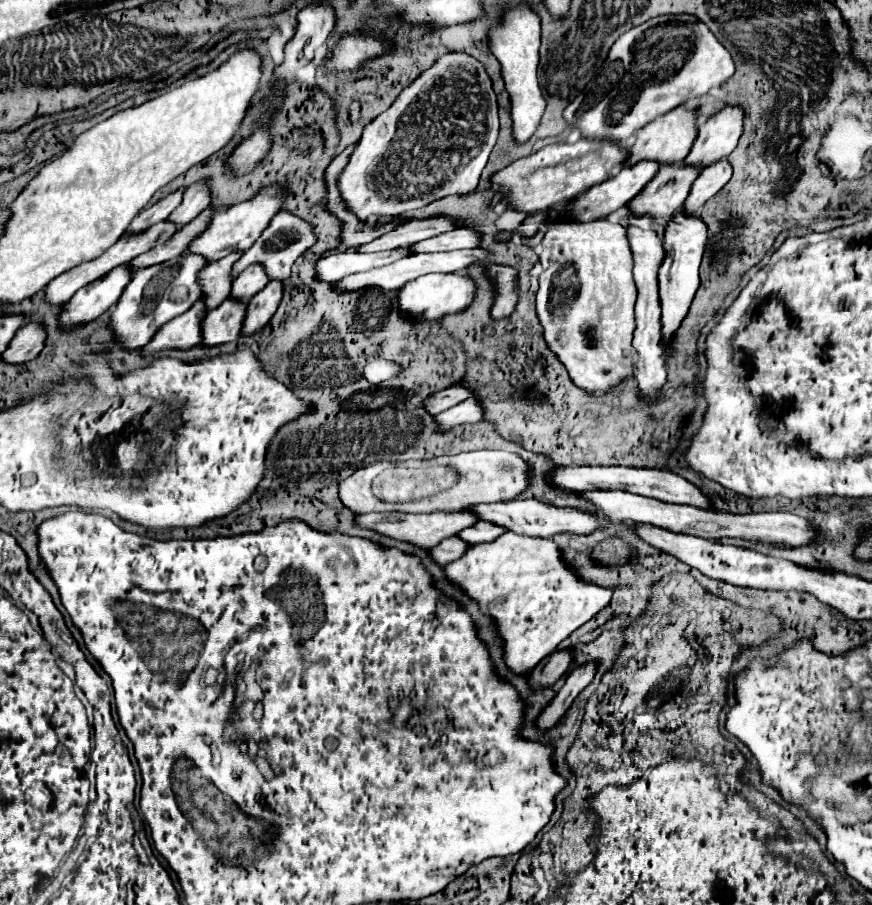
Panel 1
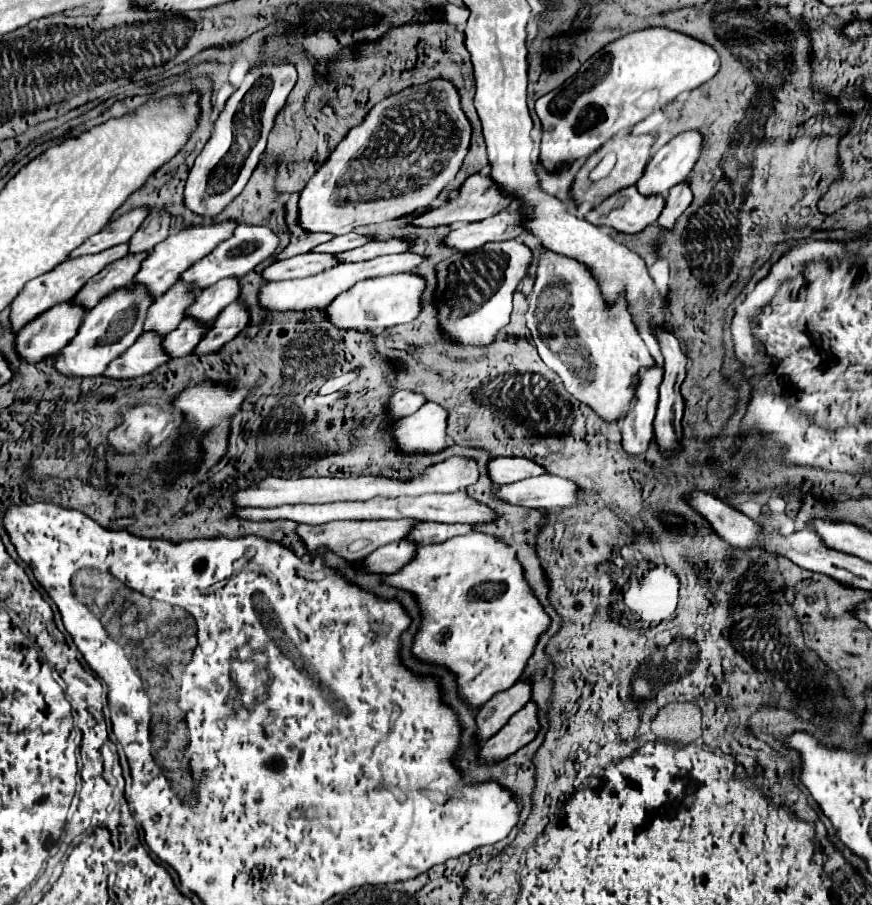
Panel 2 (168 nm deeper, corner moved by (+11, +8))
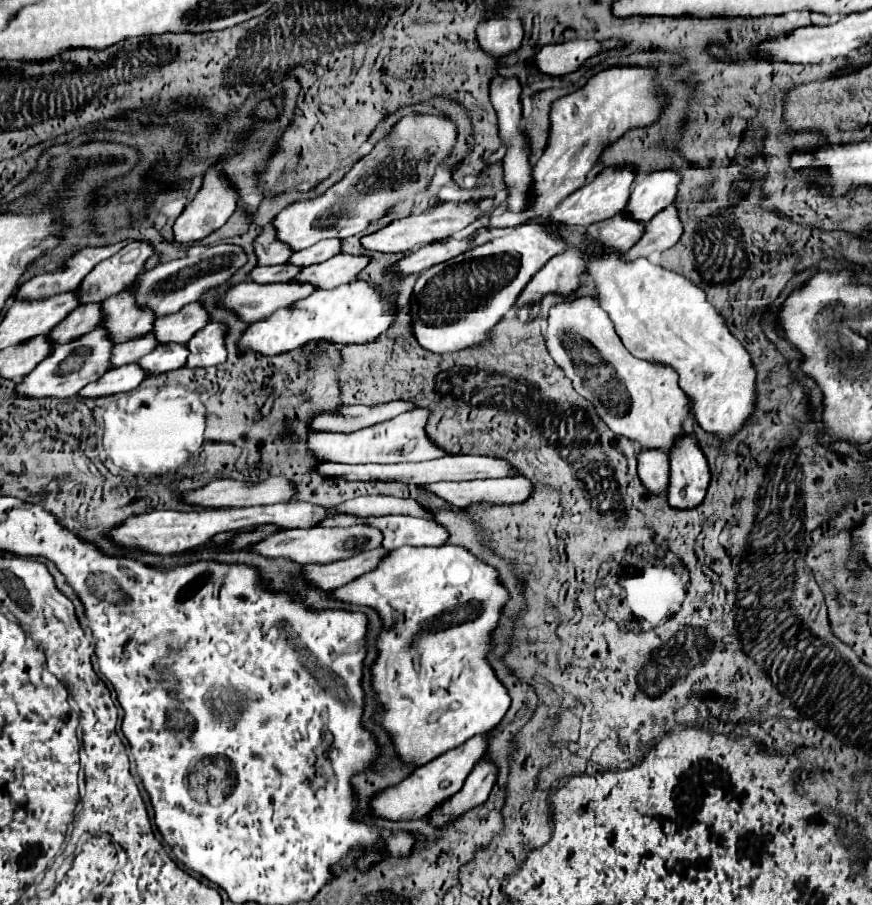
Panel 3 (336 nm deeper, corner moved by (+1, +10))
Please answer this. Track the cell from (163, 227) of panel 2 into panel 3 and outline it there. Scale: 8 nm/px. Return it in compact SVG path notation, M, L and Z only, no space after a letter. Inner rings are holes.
M135 240L121 248L115 256L103 260L97 264L79 284L79 302L103 302L111 294L117 294L129 282L135 280L135 276L143 270L145 260L155 252L151 242Z

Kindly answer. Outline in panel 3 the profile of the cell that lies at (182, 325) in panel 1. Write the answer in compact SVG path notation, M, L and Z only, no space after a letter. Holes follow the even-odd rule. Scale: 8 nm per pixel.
M137 362L125 364L125 366L109 370L97 382L87 384L79 394L85 398L99 398L99 396L109 396L109 394L129 392L129 390L137 388L147 376L149 376L149 372L145 368L141 368Z

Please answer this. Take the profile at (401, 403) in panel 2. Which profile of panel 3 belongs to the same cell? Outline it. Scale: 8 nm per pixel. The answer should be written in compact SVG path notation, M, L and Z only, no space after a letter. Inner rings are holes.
M393 400L375 406L343 406L337 412L323 412L315 416L311 430L325 430L325 432L355 432L385 420L395 418L401 412L417 408L409 400Z

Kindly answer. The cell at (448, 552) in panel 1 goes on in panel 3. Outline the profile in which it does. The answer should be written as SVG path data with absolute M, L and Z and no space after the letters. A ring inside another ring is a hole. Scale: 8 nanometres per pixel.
M375 548L329 564L309 564L305 566L305 578L323 590L335 590L359 578L363 572L375 570L375 564L379 564L385 554L389 554L389 550Z

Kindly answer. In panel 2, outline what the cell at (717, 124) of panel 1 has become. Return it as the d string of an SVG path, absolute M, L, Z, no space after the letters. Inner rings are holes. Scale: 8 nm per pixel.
M683 132L667 142L655 156L649 160L641 180L637 180L637 190L645 196L657 194L665 196L669 188L681 184L691 172L701 152L701 134Z

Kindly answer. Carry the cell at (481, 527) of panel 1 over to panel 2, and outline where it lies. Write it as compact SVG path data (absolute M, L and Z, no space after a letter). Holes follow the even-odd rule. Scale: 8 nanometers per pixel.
M417 522L413 526L413 532L405 536L405 540L425 546L425 544L439 544L453 536L461 536L471 532L471 524L439 524L439 522Z

